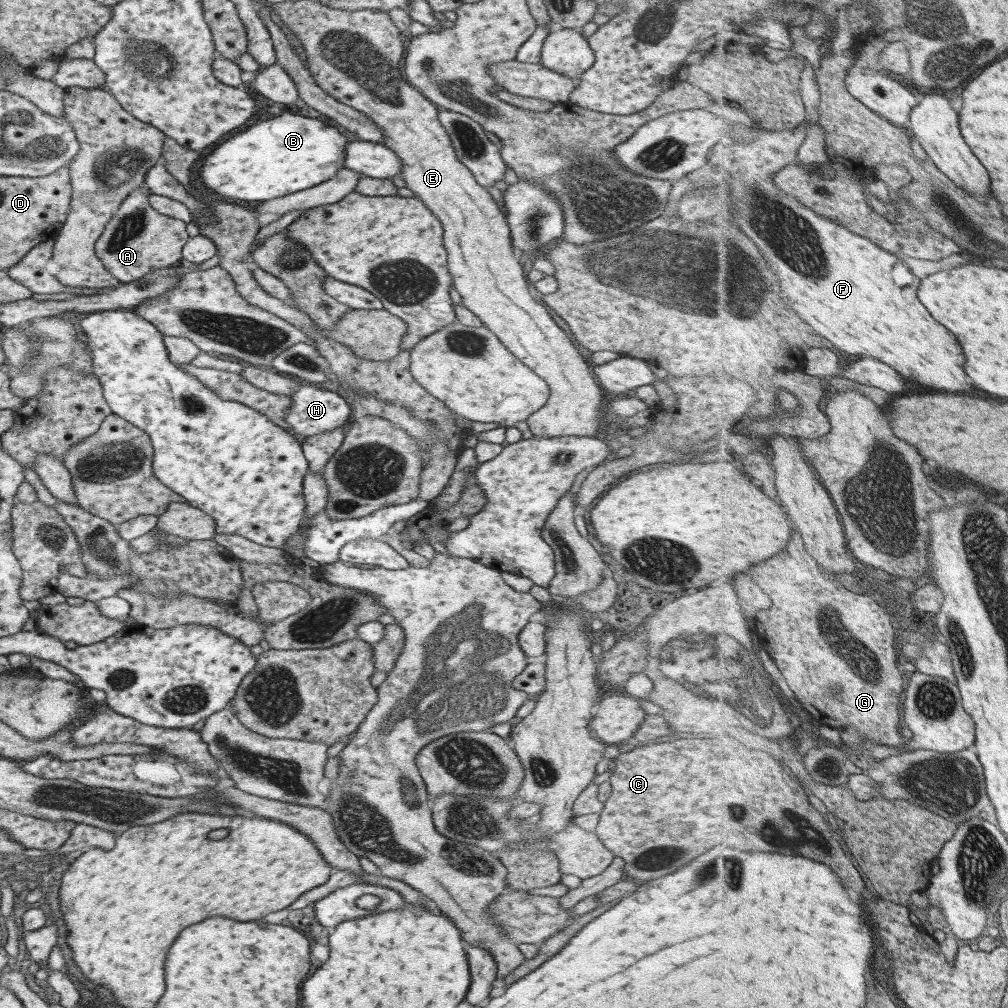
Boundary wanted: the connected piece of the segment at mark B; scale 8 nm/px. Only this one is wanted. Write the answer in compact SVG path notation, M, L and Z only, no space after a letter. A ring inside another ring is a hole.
M279 114L271 120L253 124L247 130L237 132L229 140L217 144L217 148L213 148L212 151L209 150L197 168L197 178L201 186L217 194L219 200L231 198L245 202L264 202L311 188L329 180L343 168L344 150L349 142L331 125L330 121L323 118L310 118L296 114Z

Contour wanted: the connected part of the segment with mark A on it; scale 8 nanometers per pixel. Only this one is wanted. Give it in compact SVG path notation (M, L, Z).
M144 185L129 192L94 242L95 256L119 283L128 283L153 269L175 267L182 259L182 248L188 239L185 223L149 207L149 195Z

